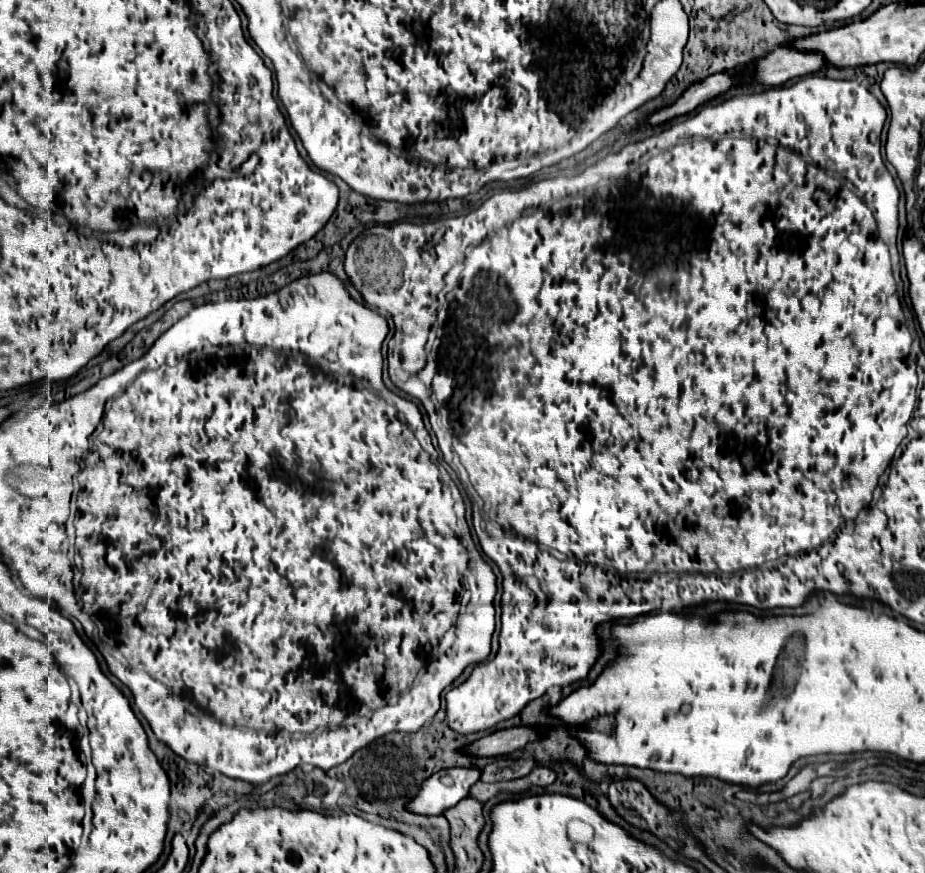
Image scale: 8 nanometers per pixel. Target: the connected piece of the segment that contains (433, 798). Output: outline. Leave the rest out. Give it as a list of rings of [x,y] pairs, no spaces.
[[[478,768],[440,770],[422,782],[418,794],[406,802],[406,810],[420,816],[438,816],[466,798],[470,786],[476,784],[478,778]]]

